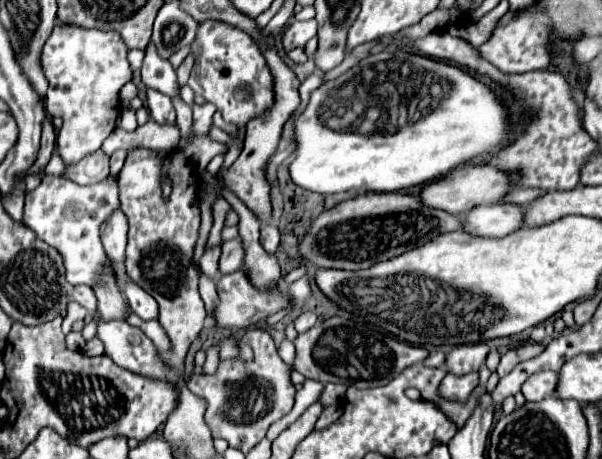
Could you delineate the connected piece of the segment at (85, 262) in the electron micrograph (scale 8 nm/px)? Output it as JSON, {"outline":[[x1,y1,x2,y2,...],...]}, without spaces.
{"outline":[[44,175,42,183,26,193,24,205,24,225,30,227,38,239,56,247,66,261,66,279,70,285,90,285,96,287,102,281,106,253,100,243,100,225,120,207,118,183,108,177,96,185,76,185,66,177]]}

